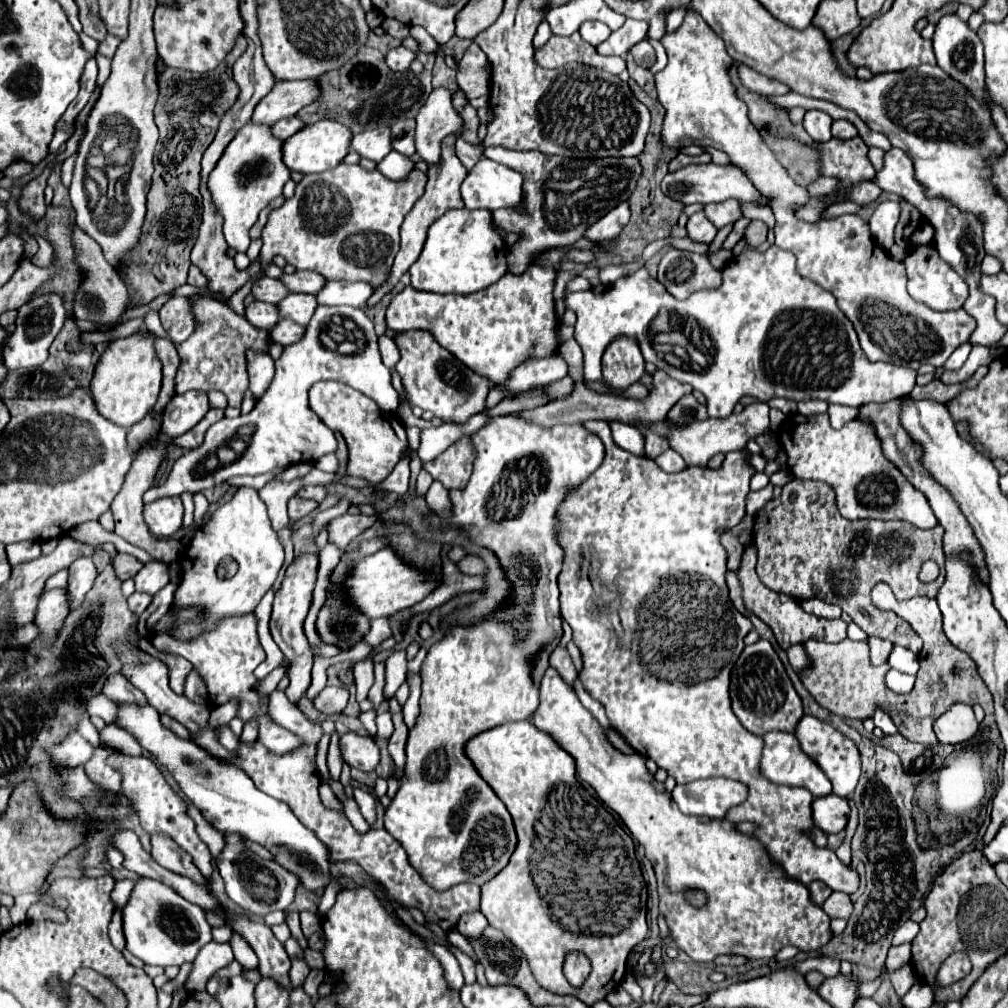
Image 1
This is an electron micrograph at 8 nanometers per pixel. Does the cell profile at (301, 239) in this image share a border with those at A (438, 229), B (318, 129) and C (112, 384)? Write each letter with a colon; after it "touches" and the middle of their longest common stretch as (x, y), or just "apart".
A: apart
B: touches (323, 171)
C: apart

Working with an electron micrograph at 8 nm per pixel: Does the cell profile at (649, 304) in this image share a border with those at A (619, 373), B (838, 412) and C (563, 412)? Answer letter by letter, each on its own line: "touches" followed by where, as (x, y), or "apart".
A: touches (632, 341)
B: touches (844, 404)
C: touches (669, 375)

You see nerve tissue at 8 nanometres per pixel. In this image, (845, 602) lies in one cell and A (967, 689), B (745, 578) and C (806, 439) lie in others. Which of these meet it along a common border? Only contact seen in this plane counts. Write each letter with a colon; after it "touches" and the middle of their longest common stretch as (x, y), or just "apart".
A: touches (894, 611)
B: touches (766, 584)
C: touches (864, 518)

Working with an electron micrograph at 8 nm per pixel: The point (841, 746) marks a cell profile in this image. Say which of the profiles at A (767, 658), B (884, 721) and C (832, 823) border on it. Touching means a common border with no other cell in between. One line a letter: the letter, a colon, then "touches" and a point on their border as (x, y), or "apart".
A: touches (798, 722)
B: apart
C: touches (839, 795)

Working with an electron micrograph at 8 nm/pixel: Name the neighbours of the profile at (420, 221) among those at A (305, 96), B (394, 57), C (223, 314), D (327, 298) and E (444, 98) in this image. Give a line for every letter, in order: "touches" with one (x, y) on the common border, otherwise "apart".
A: apart
B: apart
C: apart
D: touches (370, 296)
E: touches (440, 148)

